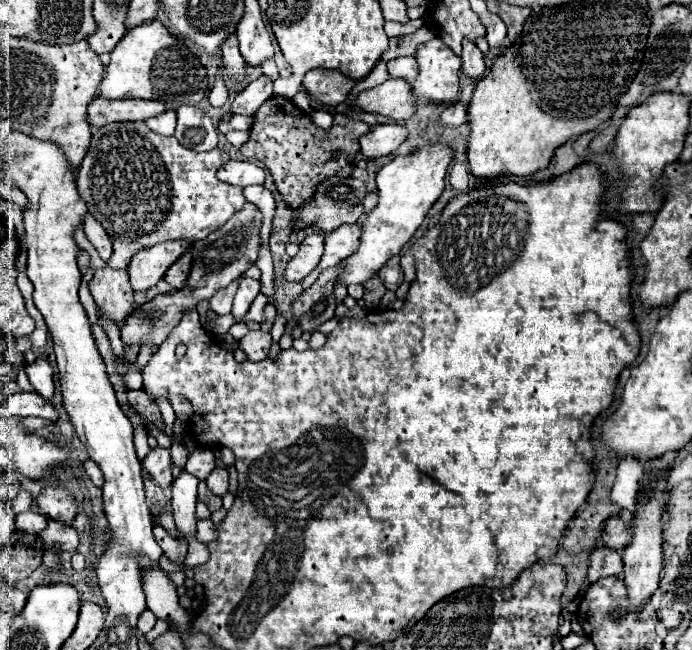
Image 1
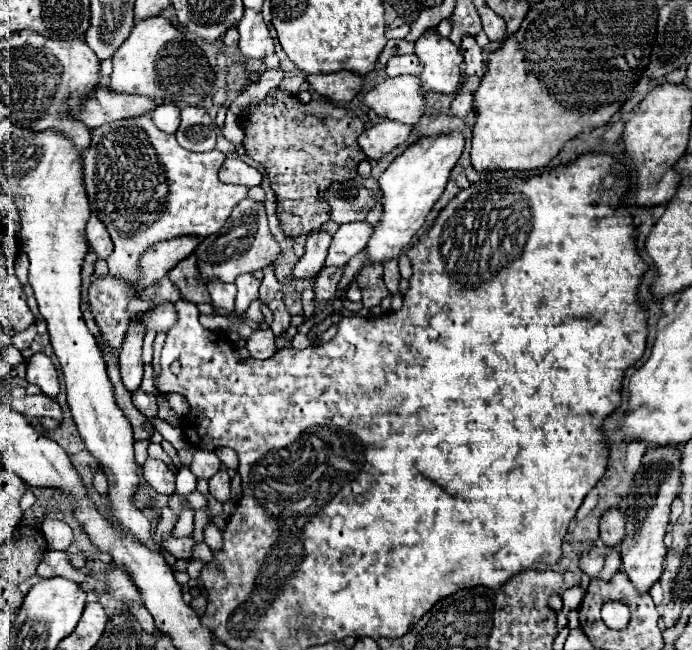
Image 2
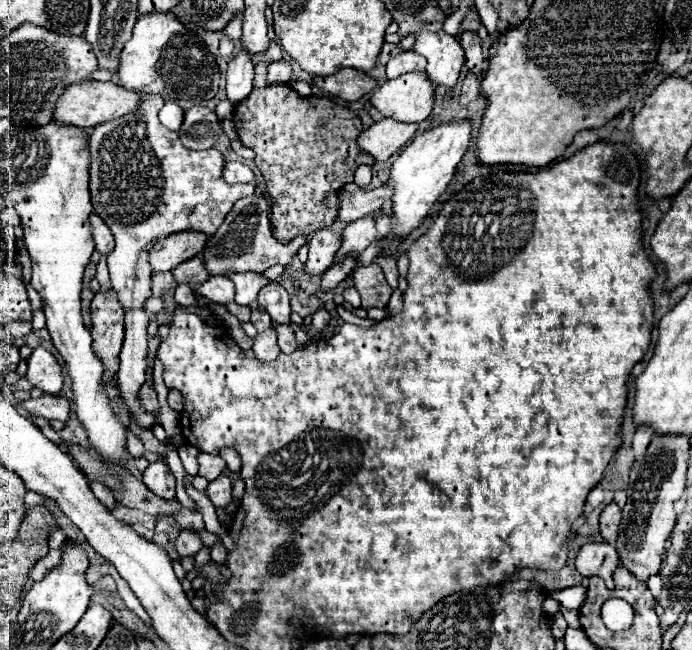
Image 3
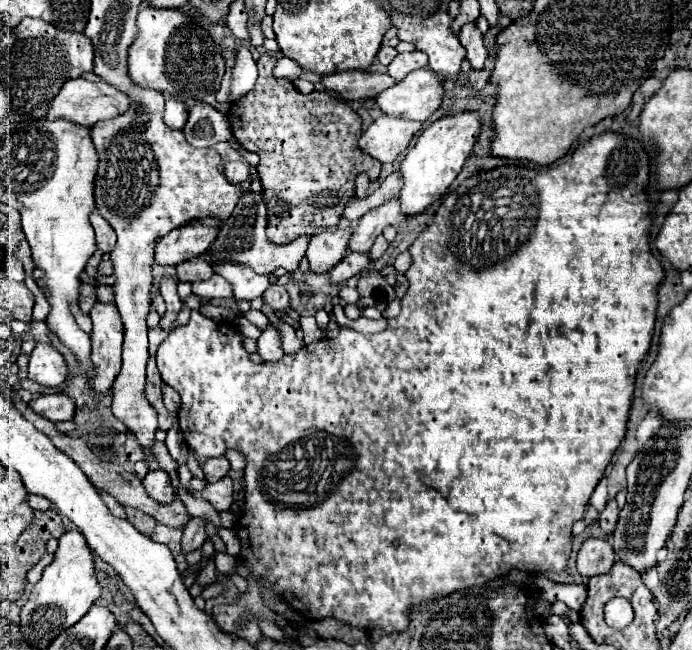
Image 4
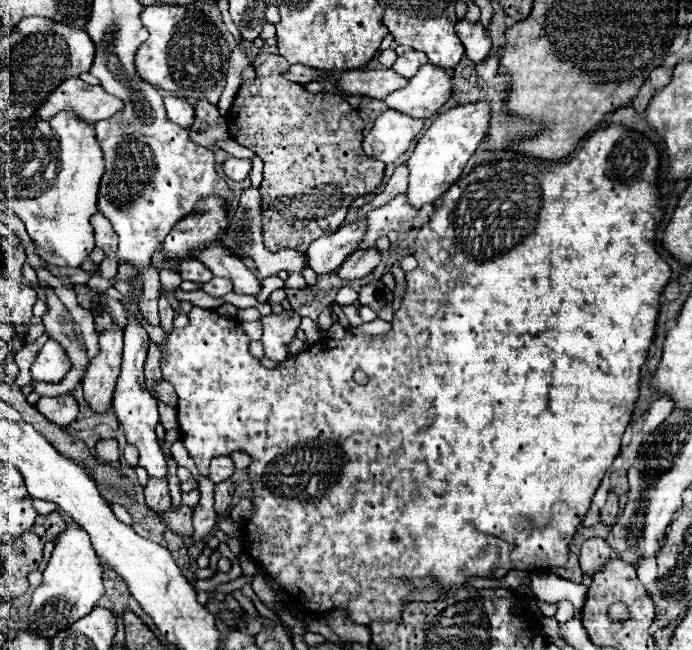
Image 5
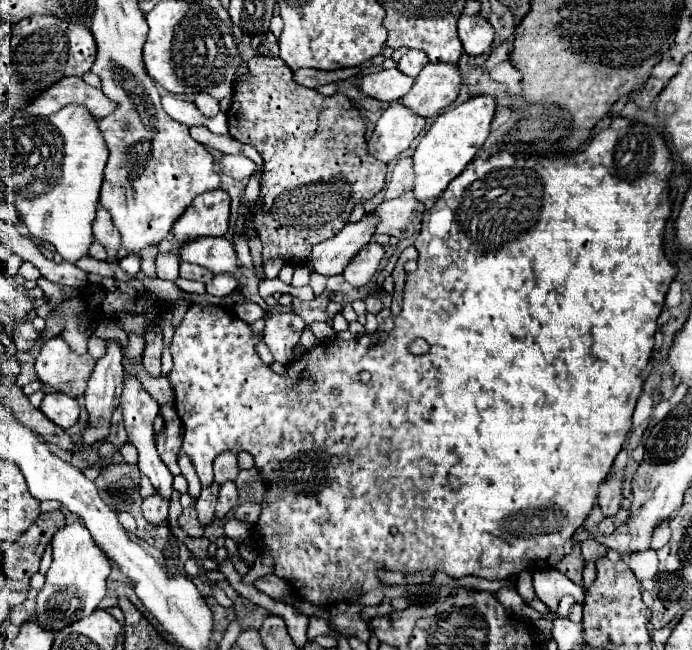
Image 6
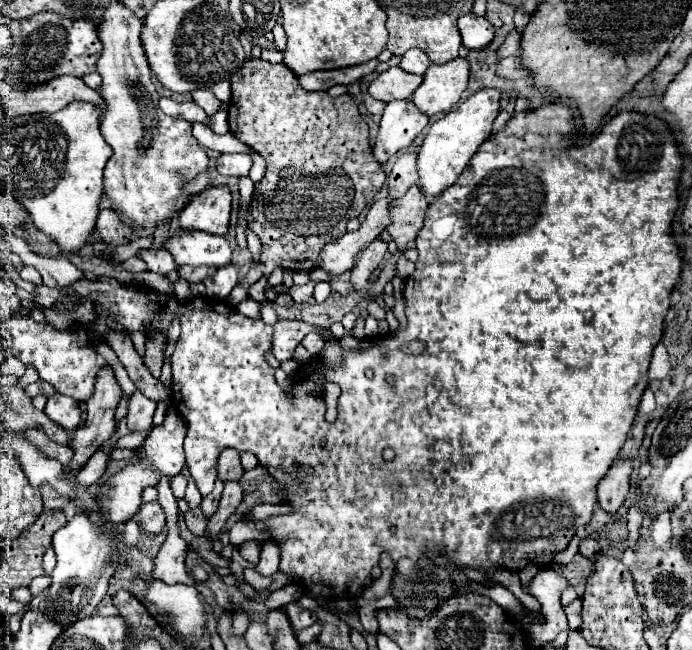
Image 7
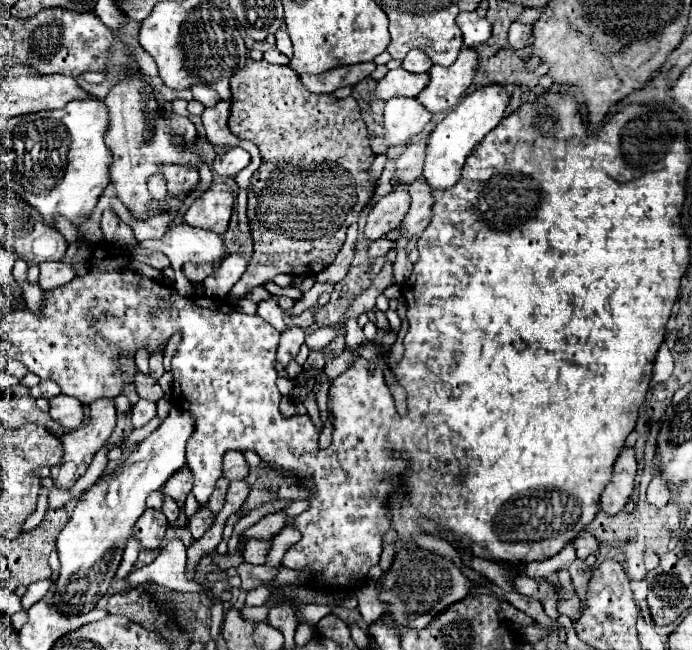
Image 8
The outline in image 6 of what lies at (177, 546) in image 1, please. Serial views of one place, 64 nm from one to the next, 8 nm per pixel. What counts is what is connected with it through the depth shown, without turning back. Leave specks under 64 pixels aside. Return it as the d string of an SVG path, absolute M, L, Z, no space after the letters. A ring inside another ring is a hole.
M212 482L210 486L204 486L200 496L198 496L198 502L196 502L196 512L198 512L198 522L206 528L212 524L214 520L214 506L216 506L216 500L218 500L218 490L220 490L220 484Z

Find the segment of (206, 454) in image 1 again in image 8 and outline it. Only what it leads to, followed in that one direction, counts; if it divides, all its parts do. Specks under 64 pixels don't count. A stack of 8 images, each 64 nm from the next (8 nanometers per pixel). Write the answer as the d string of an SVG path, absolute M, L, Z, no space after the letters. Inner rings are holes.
M230 450L224 454L224 464L222 464L222 476L228 480L242 480L248 474L248 464L238 450Z

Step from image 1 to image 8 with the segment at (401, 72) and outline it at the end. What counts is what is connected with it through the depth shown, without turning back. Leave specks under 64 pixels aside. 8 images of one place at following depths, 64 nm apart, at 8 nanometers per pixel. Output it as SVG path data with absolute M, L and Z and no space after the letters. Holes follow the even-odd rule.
M410 50L402 60L402 68L408 72L428 72L432 68L432 60L422 50Z

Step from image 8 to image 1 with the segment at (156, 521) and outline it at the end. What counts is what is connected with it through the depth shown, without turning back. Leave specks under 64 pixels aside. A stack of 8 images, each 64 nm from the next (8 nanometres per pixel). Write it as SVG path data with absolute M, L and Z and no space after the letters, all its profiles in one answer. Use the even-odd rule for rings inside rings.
M154 448L150 450L150 454L142 460L142 466L148 470L148 474L154 478L154 482L162 488L172 484L172 458L170 458L170 450L168 448Z

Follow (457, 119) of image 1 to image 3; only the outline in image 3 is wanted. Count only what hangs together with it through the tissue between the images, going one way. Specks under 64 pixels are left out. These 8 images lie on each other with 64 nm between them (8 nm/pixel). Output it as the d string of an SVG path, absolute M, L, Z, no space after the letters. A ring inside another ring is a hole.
M468 74L468 76L464 78L464 82L462 82L462 92L460 92L458 102L460 102L460 106L462 106L462 108L468 108L468 104L470 104L472 100L476 100L478 96L480 96L480 84L478 84L478 76Z

